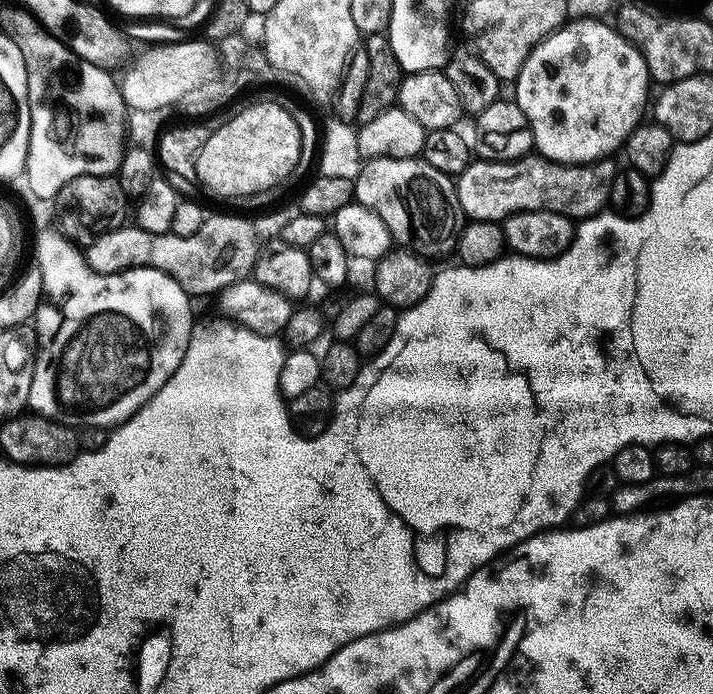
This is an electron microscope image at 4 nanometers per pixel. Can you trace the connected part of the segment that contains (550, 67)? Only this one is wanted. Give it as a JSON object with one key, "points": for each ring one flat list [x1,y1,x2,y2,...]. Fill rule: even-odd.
{"points":[[572,20,565,23,564,27,551,32,545,40,537,46,530,54,530,58,526,58,526,66,522,66,522,70,518,74,518,78,514,81,514,99,516,105,522,110,522,114,526,114,528,119,528,128,532,132,532,142,535,151,539,155,545,156,547,160,556,160,560,164,592,164,596,160,603,160,611,157,613,154,619,153,623,149,624,143,628,140,628,135,634,129,640,127,645,119,644,107,649,107,650,96,648,100,648,84,650,85,650,77,648,75,648,67,642,58,642,54,636,49,631,42,628,41,620,32,616,31,611,23,599,20]]}

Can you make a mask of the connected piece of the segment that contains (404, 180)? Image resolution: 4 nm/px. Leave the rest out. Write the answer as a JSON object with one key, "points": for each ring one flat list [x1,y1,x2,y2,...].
{"points":[[422,158,365,159,354,179,354,200,374,210,374,214,386,222,393,241,417,256,433,258,457,251,466,217,458,202,456,181,442,174,442,170,434,170,434,166]]}

